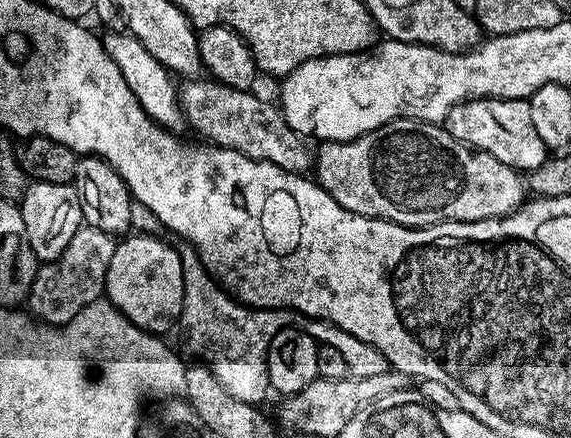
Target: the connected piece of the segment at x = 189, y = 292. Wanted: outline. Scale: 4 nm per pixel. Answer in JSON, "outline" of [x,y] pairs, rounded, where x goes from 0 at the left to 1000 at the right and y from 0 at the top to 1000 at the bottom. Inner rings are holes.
{"outline":[[[322,555],[308,562],[320,600],[320,701],[315,749],[324,749],[324,788],[340,806],[347,826],[357,829],[419,911],[434,925],[455,927],[464,904],[473,904],[471,795],[475,774],[489,756],[515,740],[510,705],[440,705],[410,683],[373,639],[349,591],[343,568]]]}

